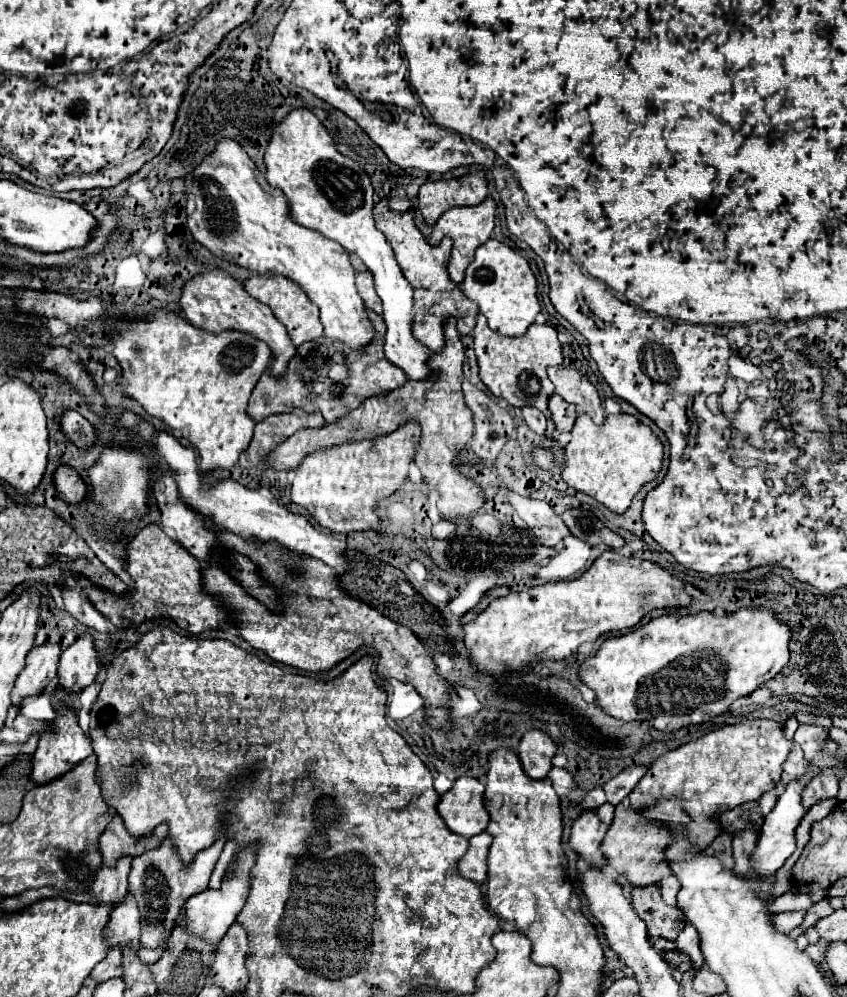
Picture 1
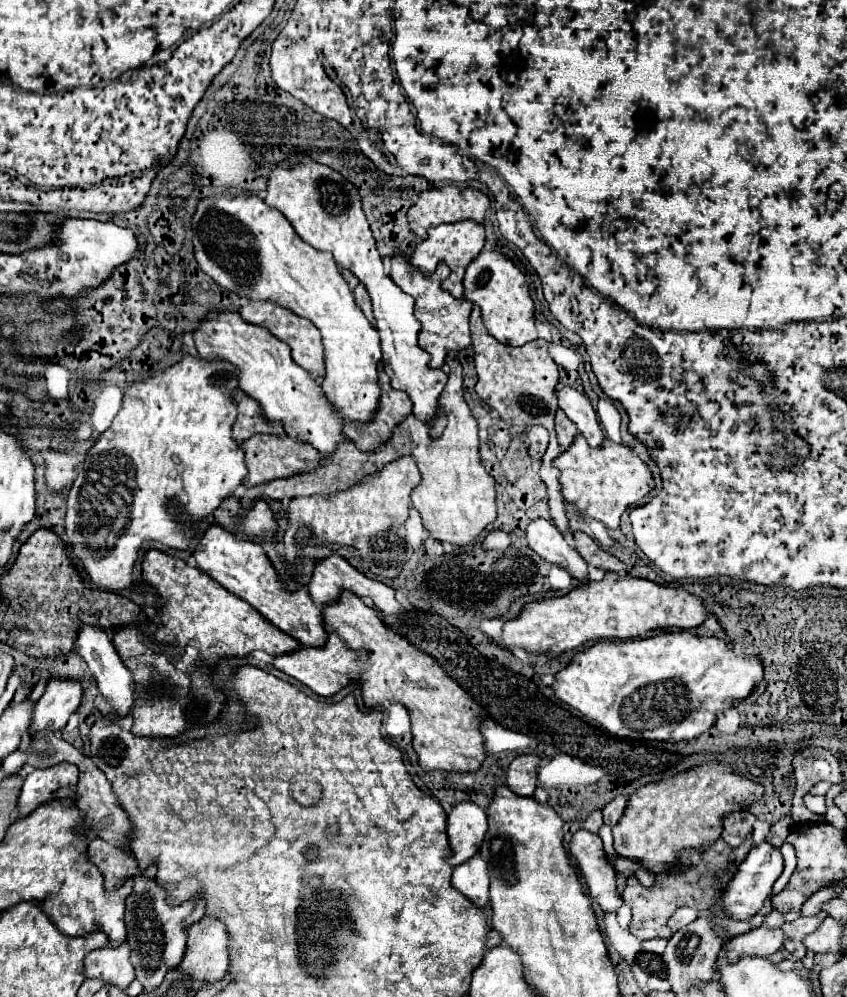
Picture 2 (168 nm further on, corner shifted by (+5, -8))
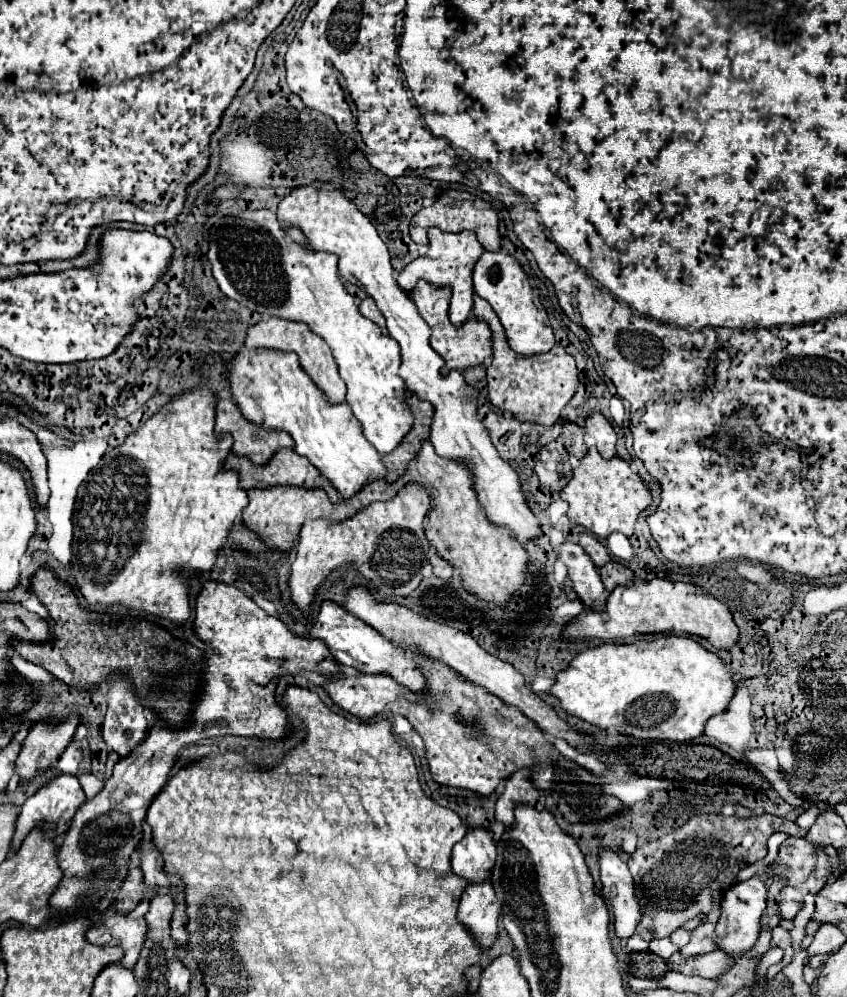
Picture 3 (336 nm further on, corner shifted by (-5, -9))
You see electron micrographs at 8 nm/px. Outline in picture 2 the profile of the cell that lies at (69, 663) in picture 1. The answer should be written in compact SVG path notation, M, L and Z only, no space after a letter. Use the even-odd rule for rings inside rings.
M51 680L45 688L45 694L33 708L29 734L33 736L41 730L51 732L63 730L69 716L79 706L81 694L83 694L81 686L73 680Z

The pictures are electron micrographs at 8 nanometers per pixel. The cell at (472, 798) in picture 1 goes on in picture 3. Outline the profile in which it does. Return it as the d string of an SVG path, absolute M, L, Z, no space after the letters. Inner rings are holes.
M471 827L453 849L451 869L469 881L481 881L489 877L495 857L497 853L491 831L483 827Z

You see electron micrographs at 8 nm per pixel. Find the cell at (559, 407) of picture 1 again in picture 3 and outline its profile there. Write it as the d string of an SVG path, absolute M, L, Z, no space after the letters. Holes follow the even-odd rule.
M565 421L563 423L563 445L565 449L575 455L577 459L583 457L583 453L587 453L587 447L585 447L585 441L583 441L583 429L577 425L577 423L571 423L571 421Z

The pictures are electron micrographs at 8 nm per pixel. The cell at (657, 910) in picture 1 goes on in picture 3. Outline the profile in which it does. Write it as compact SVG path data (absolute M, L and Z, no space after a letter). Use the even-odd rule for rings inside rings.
M705 813L691 817L659 839L639 845L629 859L629 869L633 877L637 877L635 889L641 897L641 923L637 925L637 933L647 939L669 937L675 929L685 925L685 921L707 915L711 909L719 907L723 893L733 887L737 873L767 855L767 839L777 831L795 837L805 835L793 821L775 815L737 819L721 813Z

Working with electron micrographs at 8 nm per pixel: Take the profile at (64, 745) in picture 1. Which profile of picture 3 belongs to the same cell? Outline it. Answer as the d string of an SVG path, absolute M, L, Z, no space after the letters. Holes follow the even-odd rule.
M57 775L51 781L47 781L35 795L31 795L23 805L21 805L21 813L17 817L17 829L13 835L13 849L19 849L21 841L27 837L27 833L35 827L35 825L49 825L57 823L55 827L61 829L73 819L75 811L85 803L85 793L83 787L79 783L79 779L75 775Z

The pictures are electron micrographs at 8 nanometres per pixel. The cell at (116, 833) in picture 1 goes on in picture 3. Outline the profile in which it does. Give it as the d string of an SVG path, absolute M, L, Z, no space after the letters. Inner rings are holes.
M131 867L119 893L115 899L115 909L119 913L129 913L131 909L135 909L135 905L145 897L145 883L143 883L143 875L137 867Z

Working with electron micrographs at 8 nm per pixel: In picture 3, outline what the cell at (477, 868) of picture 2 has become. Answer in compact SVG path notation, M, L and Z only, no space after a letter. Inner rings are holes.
M491 881L469 883L459 901L459 921L475 935L483 949L489 949L497 937L499 901Z

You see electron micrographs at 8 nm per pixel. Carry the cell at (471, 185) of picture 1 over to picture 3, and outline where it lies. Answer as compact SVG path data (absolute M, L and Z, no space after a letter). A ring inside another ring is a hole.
M449 189L445 191L431 207L425 207L421 209L419 213L413 215L411 219L411 239L419 245L427 245L427 229L429 227L439 227L441 231L449 231L449 233L459 233L463 229L471 229L477 233L477 239L479 243L487 249L487 251L495 251L499 247L499 231L497 231L497 223L499 223L499 217L497 217L497 209L481 199L481 197L475 197L467 191L457 191L457 189Z

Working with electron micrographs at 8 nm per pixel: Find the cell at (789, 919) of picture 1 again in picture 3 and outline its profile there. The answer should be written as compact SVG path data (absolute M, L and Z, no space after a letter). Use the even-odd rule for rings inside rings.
M713 951L713 953L691 957L691 959L683 959L679 953L675 953L669 959L669 967L683 975L699 975L699 977L707 977L707 979L719 979L725 971L729 971L737 963L737 959L739 959L739 955L731 957L723 951Z

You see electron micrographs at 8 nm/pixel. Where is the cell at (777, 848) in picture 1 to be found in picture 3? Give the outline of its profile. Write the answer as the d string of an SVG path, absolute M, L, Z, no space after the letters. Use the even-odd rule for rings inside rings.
M753 875L751 879L733 885L725 893L723 903L721 903L721 917L717 923L717 943L719 943L721 951L725 951L729 955L739 955L739 953L749 951L755 945L759 929L761 929L759 919L767 907L767 899L765 899L767 889L769 889L767 879L763 875Z

